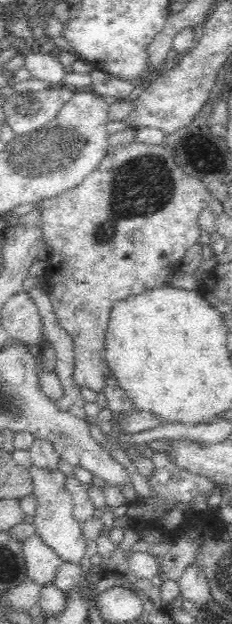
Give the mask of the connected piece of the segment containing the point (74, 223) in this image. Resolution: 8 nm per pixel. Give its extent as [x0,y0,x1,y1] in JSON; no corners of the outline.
[41,133,211,393]

